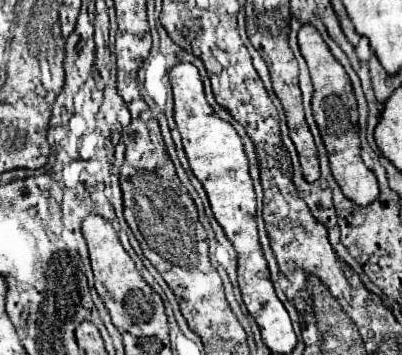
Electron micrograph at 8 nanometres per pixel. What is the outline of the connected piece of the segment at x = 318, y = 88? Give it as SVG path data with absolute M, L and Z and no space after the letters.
M303 24L297 34L297 42L299 42L299 50L309 66L309 72L311 72L311 80L313 80L313 88L315 88L313 100L311 100L313 118L321 132L323 144L327 148L333 178L339 184L341 192L351 202L355 202L359 206L367 206L379 196L379 186L377 186L373 172L361 160L361 144L359 144L359 136L357 136L357 130L359 130L357 128L357 102L355 102L355 94L353 94L351 82L349 82L349 76L343 70L343 66L333 58L333 54L329 52L327 44L323 42L323 38L315 26Z

